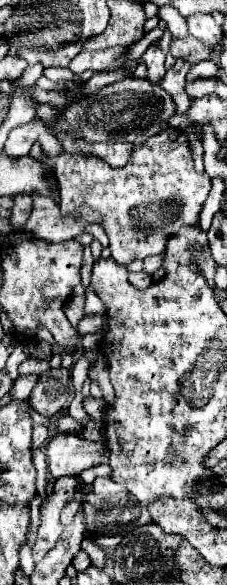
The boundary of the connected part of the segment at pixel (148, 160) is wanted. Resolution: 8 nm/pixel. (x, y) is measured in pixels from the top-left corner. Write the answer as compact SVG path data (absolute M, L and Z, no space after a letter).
M165 128L163 132L137 144L131 152L129 162L121 168L113 168L107 162L103 162L101 158L91 156L91 154L87 156L85 154L77 154L77 156L61 154L61 156L51 158L43 154L39 142L33 144L31 156L45 162L51 168L51 172L55 174L57 186L59 186L59 198L61 198L59 200L61 212L73 214L73 212L79 212L79 208L89 206L103 214L105 232L109 236L109 248L117 264L129 264L133 260L143 260L153 254L163 254L167 248L169 236L175 236L185 226L199 224L199 212L211 190L211 178L207 174L199 174L193 166L187 134L175 128Z

